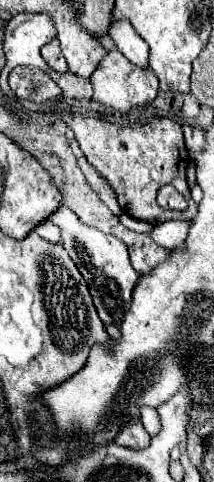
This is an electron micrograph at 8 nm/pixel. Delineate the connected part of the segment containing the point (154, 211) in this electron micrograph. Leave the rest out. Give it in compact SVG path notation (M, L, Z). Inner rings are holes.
M64 112L62 120L74 130L76 140L82 152L86 154L88 162L116 190L118 204L126 214L144 220L148 224L162 224L168 220L192 220L196 216L198 206L192 200L190 188L186 184L188 150L182 146L184 134L182 134L182 126L176 120L152 116L136 126L120 126L78 112ZM164 184L172 184L180 194L184 194L184 198L188 200L186 210L172 212L158 206L156 192Z

